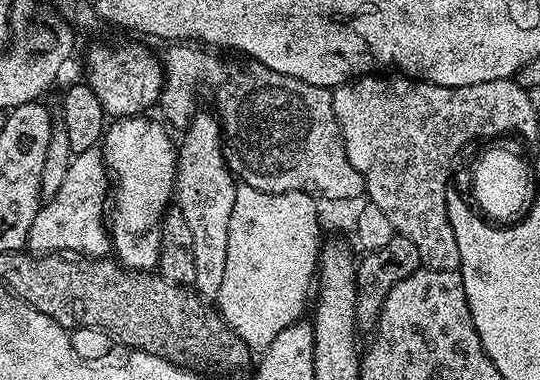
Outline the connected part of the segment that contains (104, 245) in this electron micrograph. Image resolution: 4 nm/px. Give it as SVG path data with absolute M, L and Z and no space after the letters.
M100 148L88 149L74 156L59 191L48 198L31 219L28 248L34 254L80 255L101 259L110 252L111 238L107 228L107 202L111 197L111 177Z

